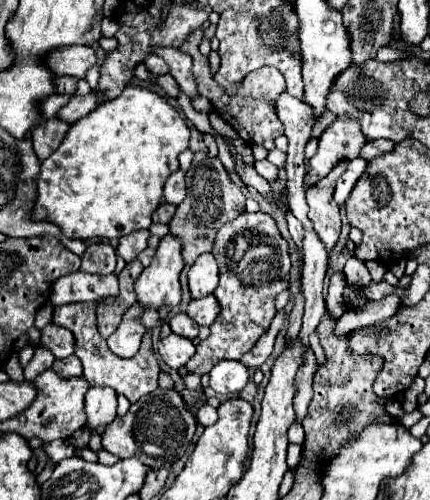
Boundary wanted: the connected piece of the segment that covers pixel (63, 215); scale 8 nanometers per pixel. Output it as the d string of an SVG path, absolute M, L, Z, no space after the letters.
M130 84L118 98L100 104L86 118L74 122L60 148L42 162L36 182L36 208L40 208L50 222L58 224L68 238L122 238L130 232L146 230L152 224L152 212L162 202L164 182L180 168L178 156L188 150L188 144L190 128L168 98L150 88Z

